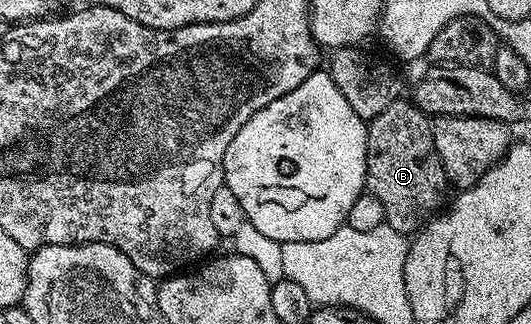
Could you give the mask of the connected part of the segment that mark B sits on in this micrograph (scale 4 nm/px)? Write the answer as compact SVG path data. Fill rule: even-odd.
M398 100L387 104L368 127L365 161L368 193L383 204L385 225L412 236L442 209L441 197L447 187L439 152L435 152L430 115L423 113L412 100Z

